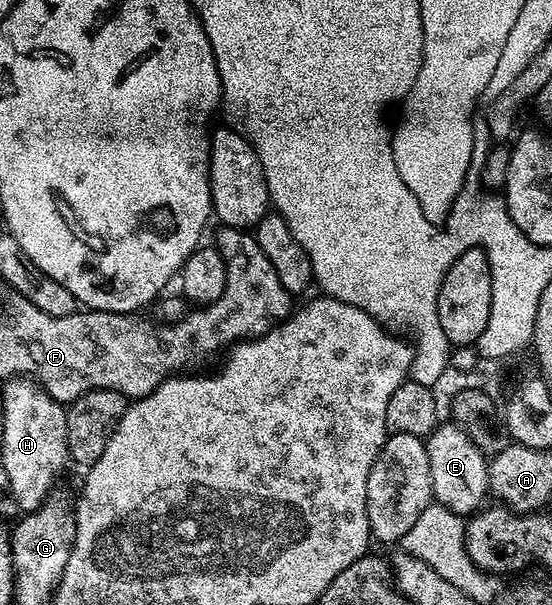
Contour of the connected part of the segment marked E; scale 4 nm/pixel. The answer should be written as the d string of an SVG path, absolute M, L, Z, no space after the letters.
M453 421L440 422L439 426L426 436L429 453L429 477L434 502L440 503L454 515L470 517L484 506L488 498L487 485L488 456L471 439L471 434Z

